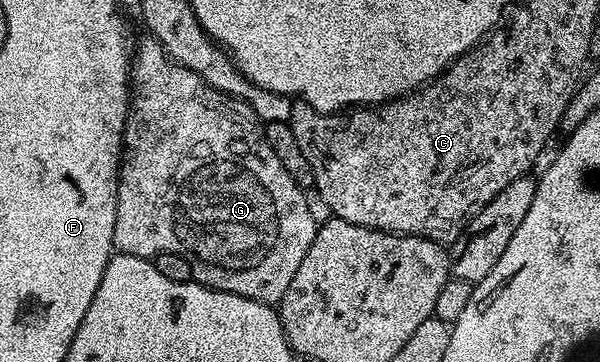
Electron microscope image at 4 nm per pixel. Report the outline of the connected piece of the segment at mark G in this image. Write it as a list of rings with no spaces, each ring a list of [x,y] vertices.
[[[145,39],[142,45],[140,42],[136,46],[131,66],[131,108],[125,120],[125,140],[117,178],[117,206],[113,232],[113,248],[117,253],[150,259],[156,257],[158,253],[183,255],[183,259],[191,263],[193,280],[198,285],[243,295],[247,299],[261,301],[264,305],[276,306],[283,299],[287,287],[291,287],[291,279],[295,279],[295,271],[299,271],[299,263],[303,263],[303,255],[307,255],[307,247],[311,247],[317,234],[319,222],[311,219],[311,211],[307,211],[305,194],[306,190],[297,185],[295,179],[287,175],[287,171],[283,171],[283,163],[279,163],[275,151],[271,151],[267,143],[262,121],[248,103],[223,91],[215,91],[215,87],[199,79],[195,71],[183,67],[178,61],[172,61],[158,41]]]

